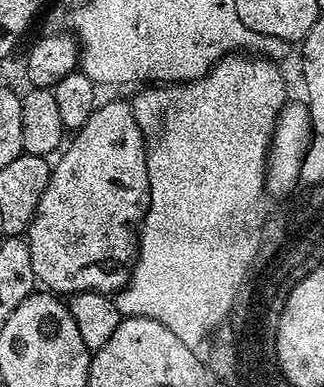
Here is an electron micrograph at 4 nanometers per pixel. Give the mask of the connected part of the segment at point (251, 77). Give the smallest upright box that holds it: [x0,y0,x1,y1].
[114,55,286,347]

